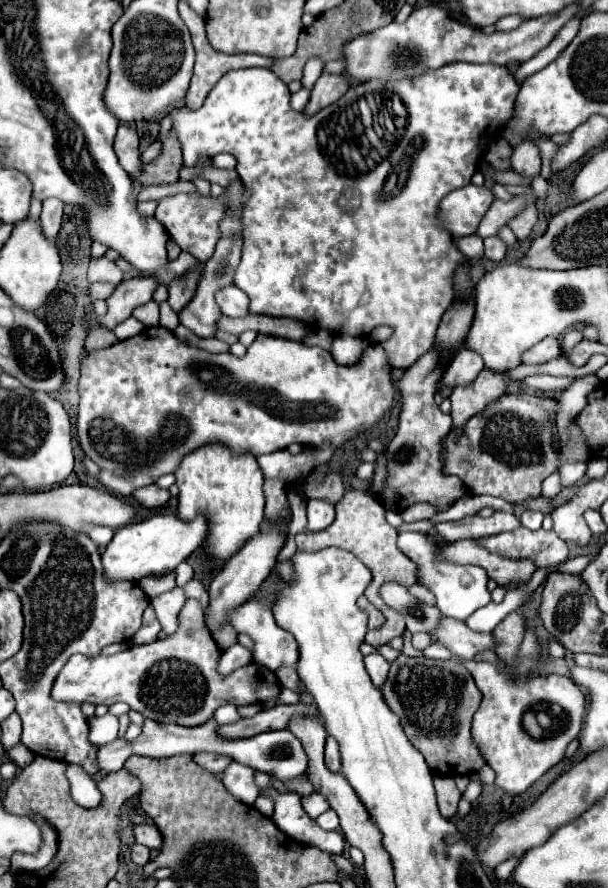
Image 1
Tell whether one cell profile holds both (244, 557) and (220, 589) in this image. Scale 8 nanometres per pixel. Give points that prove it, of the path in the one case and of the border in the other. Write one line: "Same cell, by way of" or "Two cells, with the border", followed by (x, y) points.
Same cell, by way of (229, 572)

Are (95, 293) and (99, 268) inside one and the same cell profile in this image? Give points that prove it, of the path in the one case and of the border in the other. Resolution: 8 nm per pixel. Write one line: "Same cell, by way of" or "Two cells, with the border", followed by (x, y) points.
Two cells, with the border (89, 284), (102, 282), (109, 283), (115, 286)

